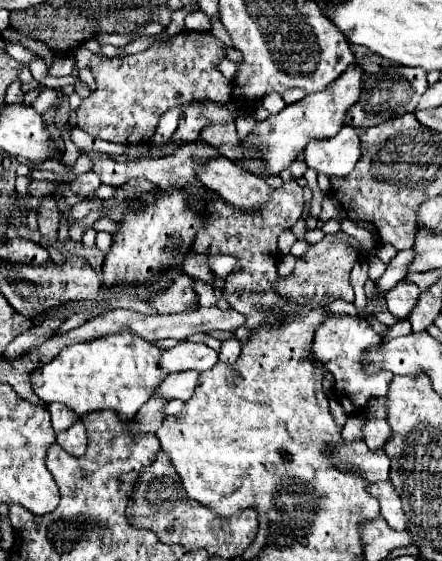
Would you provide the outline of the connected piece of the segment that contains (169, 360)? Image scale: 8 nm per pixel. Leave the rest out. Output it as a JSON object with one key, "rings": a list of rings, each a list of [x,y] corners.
{"rings":[[[180,341],[172,349],[164,349],[160,353],[160,365],[168,373],[178,371],[208,371],[218,363],[218,351],[204,343]]]}

